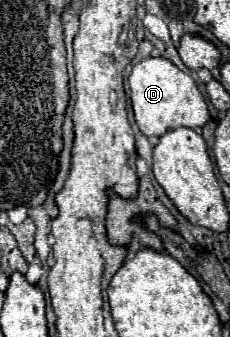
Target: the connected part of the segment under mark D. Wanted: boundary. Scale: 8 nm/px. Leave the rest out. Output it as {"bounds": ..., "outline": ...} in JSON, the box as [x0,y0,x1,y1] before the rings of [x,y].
{"bounds":[129,57,209,137],"outline":[[[149,57],[133,65],[129,75],[129,91],[135,121],[145,137],[161,137],[177,127],[197,129],[209,121],[209,109],[199,87],[187,73],[177,69],[169,59]]]}

